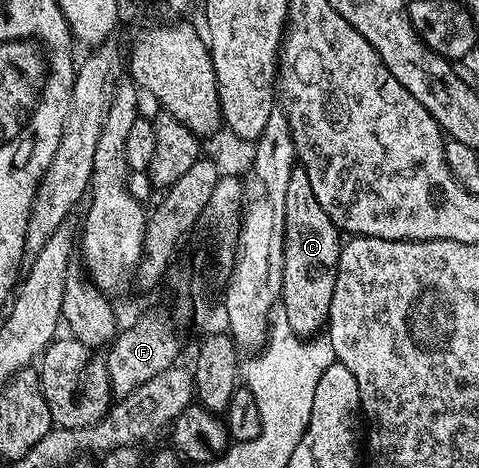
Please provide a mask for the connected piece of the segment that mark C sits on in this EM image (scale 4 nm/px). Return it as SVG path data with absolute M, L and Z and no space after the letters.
M296 166L289 174L289 191L285 194L285 236L283 238L283 294L281 312L296 336L314 338L326 329L333 286L337 282L340 229L321 210L309 174Z

